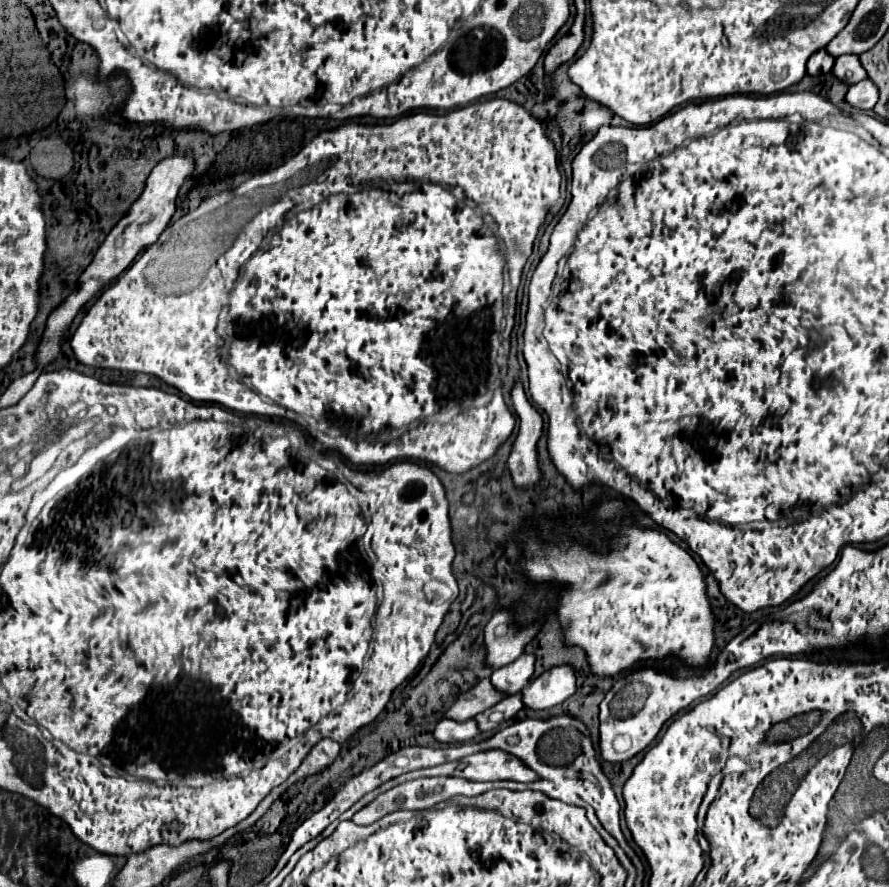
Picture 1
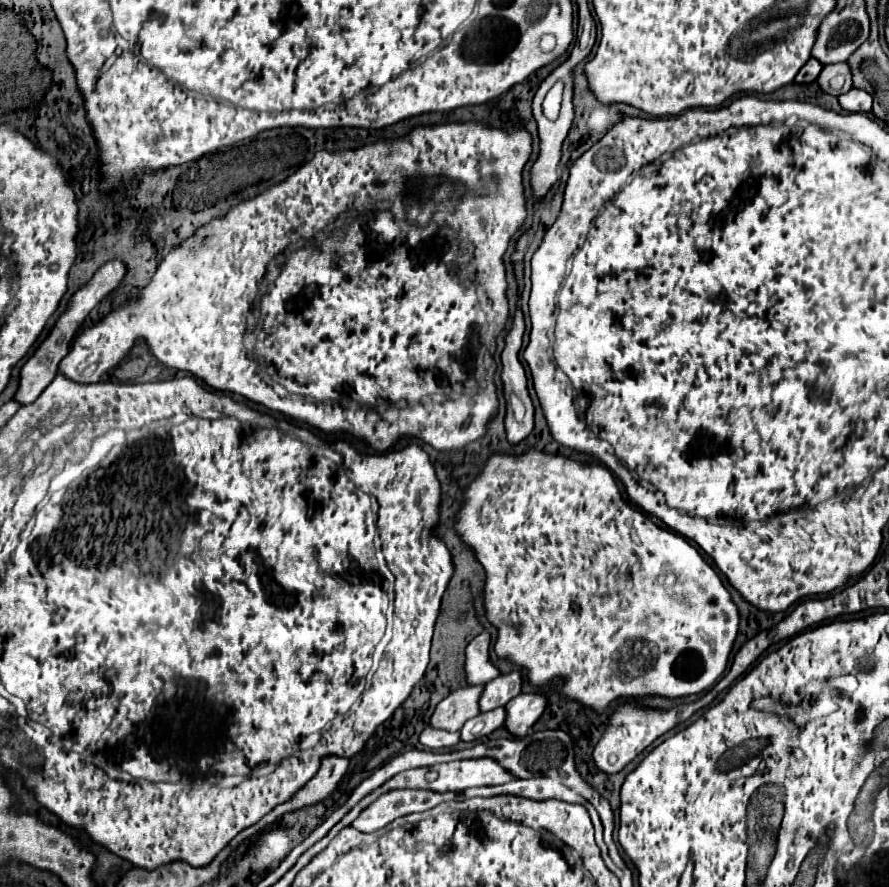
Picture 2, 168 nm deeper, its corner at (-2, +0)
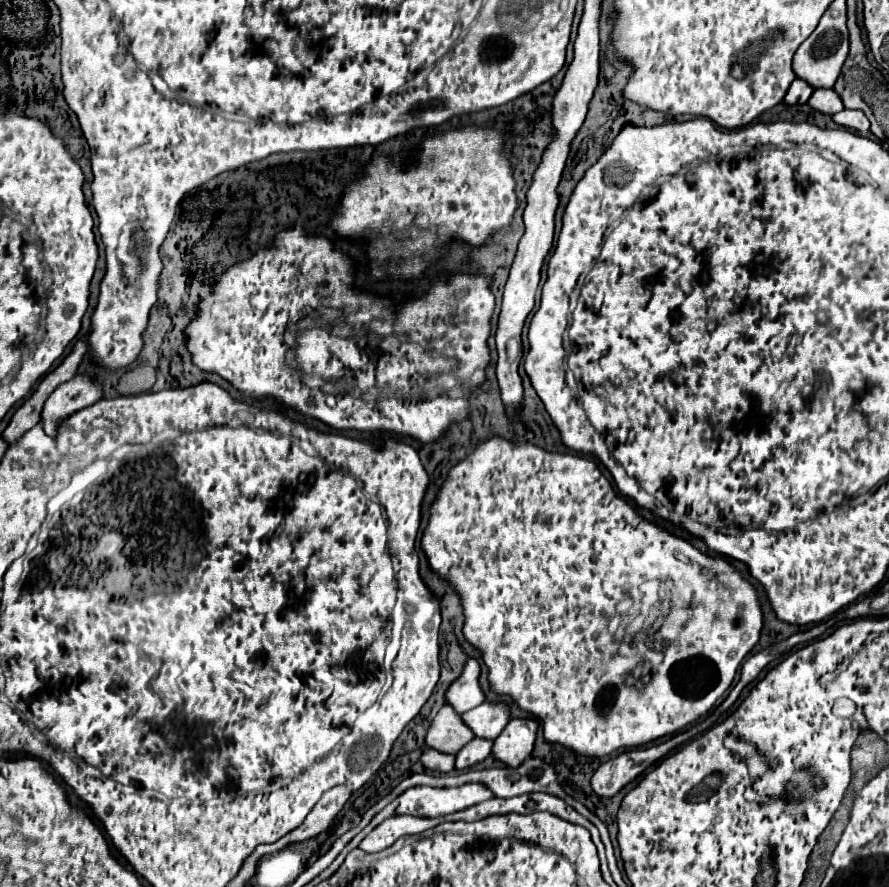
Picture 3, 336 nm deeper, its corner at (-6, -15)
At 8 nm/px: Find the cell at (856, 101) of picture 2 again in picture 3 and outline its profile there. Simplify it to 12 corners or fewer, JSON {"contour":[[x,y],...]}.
{"contour":[[841,110],[833,114],[835,124],[869,132],[869,120],[861,110]]}

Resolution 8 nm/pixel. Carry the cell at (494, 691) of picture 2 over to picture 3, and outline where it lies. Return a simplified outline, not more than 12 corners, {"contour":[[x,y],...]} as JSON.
{"contour":[[505,704],[461,714],[475,738],[495,740],[509,722]]}

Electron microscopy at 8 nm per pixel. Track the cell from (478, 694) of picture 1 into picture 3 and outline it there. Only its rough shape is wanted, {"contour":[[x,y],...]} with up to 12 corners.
{"contour":[[451,706],[429,726],[425,746],[457,754],[473,732]]}

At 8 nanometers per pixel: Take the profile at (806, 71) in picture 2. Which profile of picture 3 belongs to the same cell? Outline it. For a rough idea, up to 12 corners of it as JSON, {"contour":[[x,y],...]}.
{"contour":[[795,80],[787,90],[785,104],[807,104],[811,86]]}

